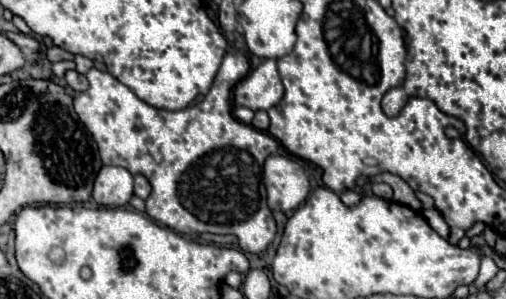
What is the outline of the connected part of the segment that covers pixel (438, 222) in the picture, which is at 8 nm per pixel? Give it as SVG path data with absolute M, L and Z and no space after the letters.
M424 209L423 216L426 218L427 222L442 236L447 239L450 234L449 226L445 222L442 215L436 209Z

